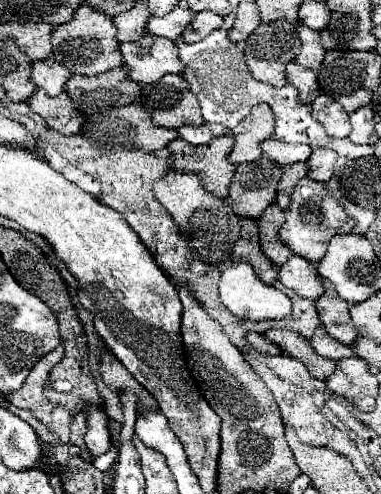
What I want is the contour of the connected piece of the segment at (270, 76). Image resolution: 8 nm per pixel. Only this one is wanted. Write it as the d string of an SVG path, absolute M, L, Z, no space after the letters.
M275 21L275 23L259 23L259 27L251 33L251 37L245 41L245 63L251 71L251 75L257 81L269 83L273 87L283 87L285 85L285 65L295 59L299 53L299 37L297 37L297 23L287 23L287 21Z

